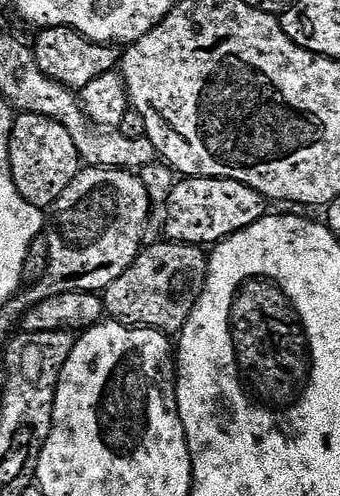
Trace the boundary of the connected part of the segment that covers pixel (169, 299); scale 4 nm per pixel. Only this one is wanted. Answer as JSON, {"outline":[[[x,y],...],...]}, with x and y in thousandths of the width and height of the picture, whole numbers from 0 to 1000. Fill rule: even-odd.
{"outline":[[[438,488],[415,504],[397,526],[376,536],[374,550],[347,558],[341,591],[347,599],[371,595],[376,587],[412,587],[412,595],[418,587],[453,591],[453,639],[441,639],[447,659],[456,667],[526,671],[600,587],[600,569],[612,565],[612,514],[597,496],[571,490],[479,488]],[[424,575],[441,575],[447,583],[424,583]]]}

